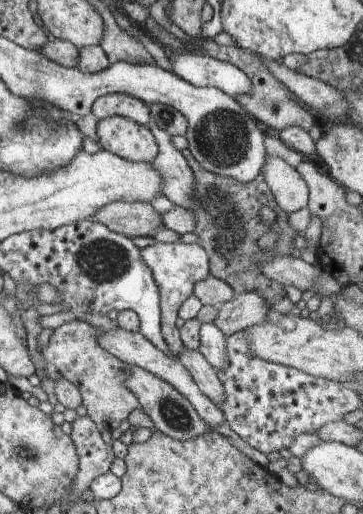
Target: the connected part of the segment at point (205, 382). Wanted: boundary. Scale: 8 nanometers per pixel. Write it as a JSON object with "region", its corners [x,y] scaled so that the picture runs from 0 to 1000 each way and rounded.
{"region":[[[507,675],[488,700],[526,728],[554,765],[609,794],[620,782],[620,759],[603,741],[598,720],[559,696],[559,689],[545,681],[521,681],[521,677]]]}

